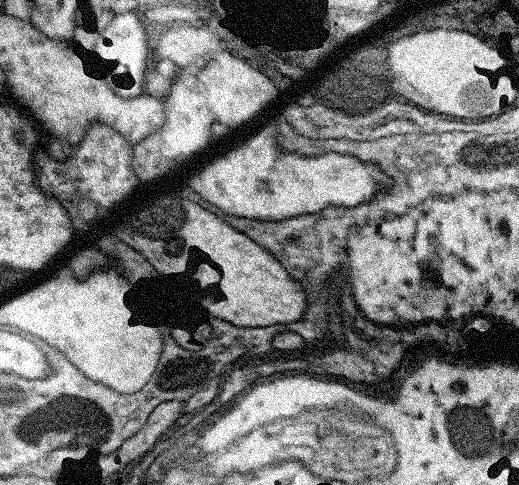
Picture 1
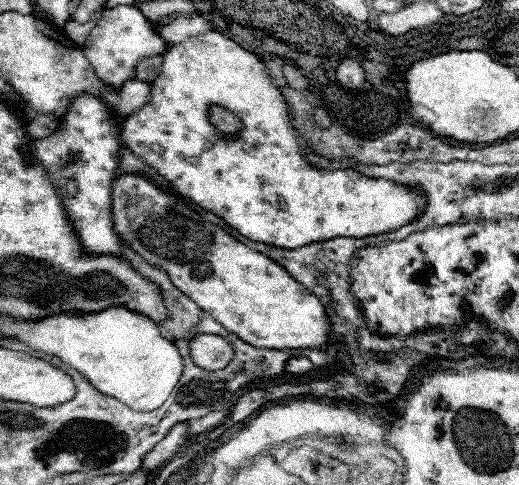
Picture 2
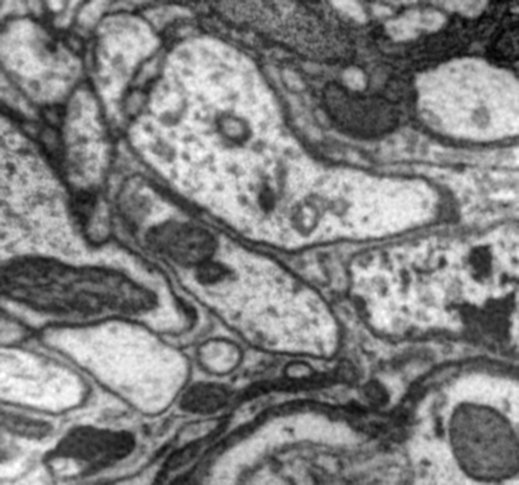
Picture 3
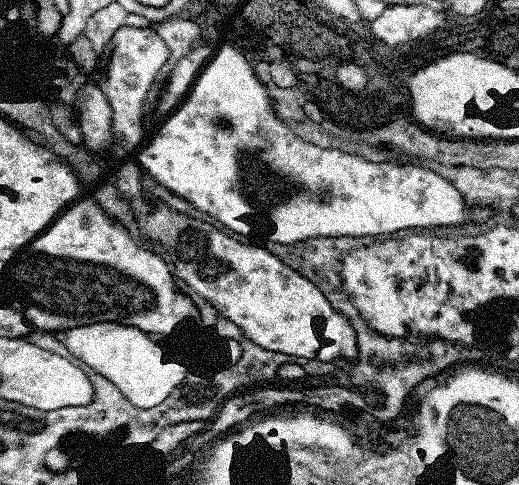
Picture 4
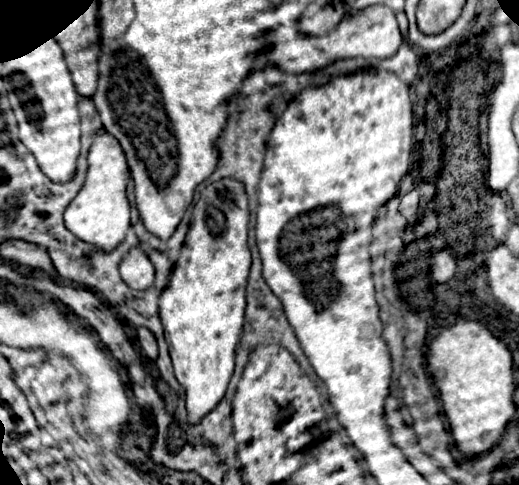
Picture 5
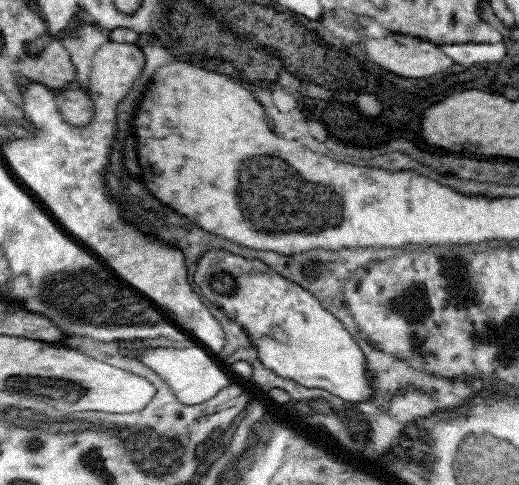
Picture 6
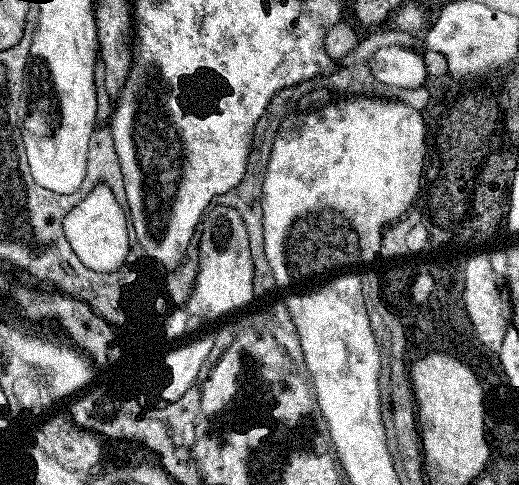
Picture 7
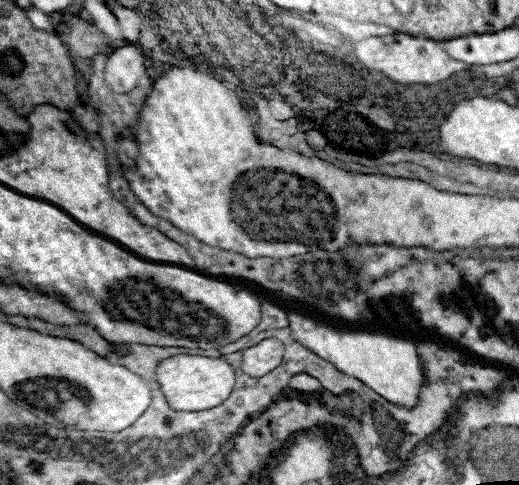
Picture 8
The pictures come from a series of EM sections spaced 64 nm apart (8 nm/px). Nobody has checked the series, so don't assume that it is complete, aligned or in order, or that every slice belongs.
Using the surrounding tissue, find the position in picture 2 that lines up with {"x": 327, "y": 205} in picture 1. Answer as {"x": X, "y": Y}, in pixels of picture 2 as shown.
{"x": 335, "y": 229}

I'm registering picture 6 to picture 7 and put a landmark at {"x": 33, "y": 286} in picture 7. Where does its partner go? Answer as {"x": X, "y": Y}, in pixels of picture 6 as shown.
{"x": 233, "y": 445}

